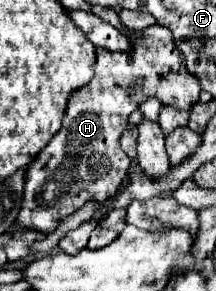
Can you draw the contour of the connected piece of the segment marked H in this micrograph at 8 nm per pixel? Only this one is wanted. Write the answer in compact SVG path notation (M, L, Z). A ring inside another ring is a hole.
M154 26L142 34L134 34L130 40L134 44L130 54L104 48L96 50L94 78L70 96L60 132L30 164L26 196L16 220L18 224L50 234L62 216L76 212L90 200L104 200L110 196L128 174L132 162L122 152L118 140L128 124L130 112L136 110L140 102L150 96L158 96L162 104L172 104L176 108L186 108L198 102L200 82L196 76L184 74L188 72L186 60L174 46L166 28ZM42 216L46 218L46 226L42 224Z

